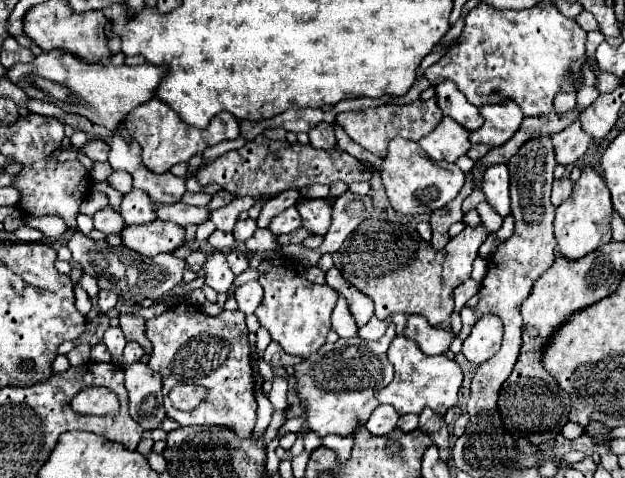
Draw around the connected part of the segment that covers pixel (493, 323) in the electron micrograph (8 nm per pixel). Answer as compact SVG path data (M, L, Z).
M485 315L481 317L473 329L471 335L463 341L463 355L467 361L481 365L485 363L493 353L497 353L501 345L501 319L497 315Z

